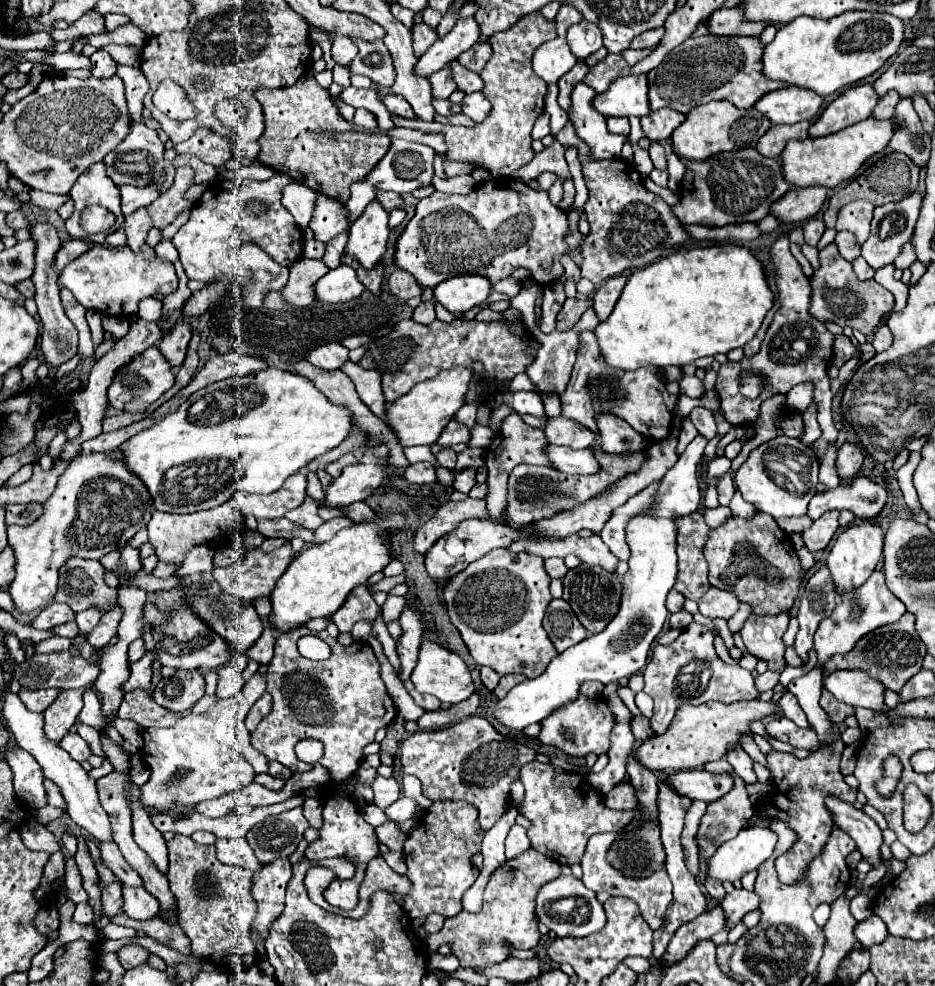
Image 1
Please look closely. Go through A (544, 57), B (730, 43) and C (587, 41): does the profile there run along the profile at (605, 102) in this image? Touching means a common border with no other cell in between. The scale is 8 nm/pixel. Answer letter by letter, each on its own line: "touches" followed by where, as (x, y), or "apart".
A: apart
B: touches (647, 93)
C: apart

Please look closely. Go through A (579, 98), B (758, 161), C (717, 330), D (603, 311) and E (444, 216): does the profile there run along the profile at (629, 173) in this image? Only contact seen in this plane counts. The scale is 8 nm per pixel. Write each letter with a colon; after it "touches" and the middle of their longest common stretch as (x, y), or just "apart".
A: touches (588, 146)
B: touches (676, 216)
C: touches (655, 261)
D: touches (612, 277)
E: touches (582, 255)

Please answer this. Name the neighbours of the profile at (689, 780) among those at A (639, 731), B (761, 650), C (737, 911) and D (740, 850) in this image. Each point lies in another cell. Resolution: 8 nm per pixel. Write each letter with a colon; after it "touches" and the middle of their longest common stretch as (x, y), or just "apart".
A: apart
B: apart
C: apart
D: apart

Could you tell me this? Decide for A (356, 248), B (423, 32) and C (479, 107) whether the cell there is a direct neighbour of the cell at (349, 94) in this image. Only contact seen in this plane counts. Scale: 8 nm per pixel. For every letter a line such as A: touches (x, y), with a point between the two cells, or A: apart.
A: apart
B: apart
C: apart

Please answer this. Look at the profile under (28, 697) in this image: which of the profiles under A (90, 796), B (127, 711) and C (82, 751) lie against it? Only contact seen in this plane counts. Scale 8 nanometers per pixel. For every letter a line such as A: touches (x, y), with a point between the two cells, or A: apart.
A: touches (27, 707)
B: apart
C: apart

